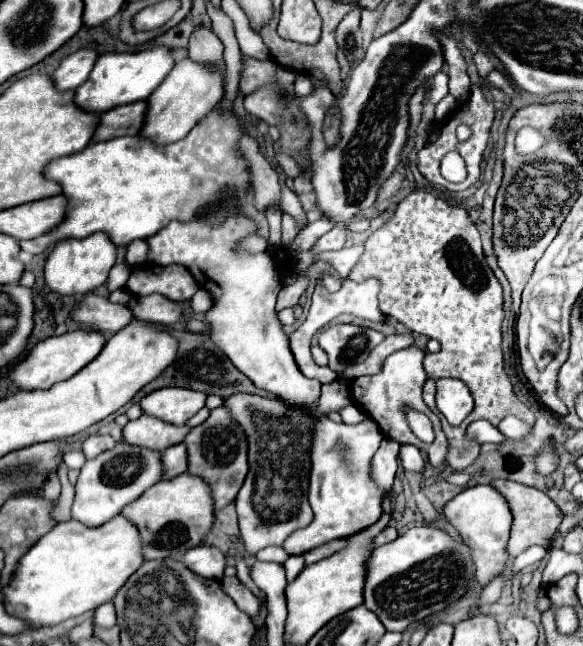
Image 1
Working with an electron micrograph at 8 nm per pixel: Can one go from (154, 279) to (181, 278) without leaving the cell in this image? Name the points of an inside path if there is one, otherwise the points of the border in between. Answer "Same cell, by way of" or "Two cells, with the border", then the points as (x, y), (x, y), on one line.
Same cell, by way of (167, 279)

